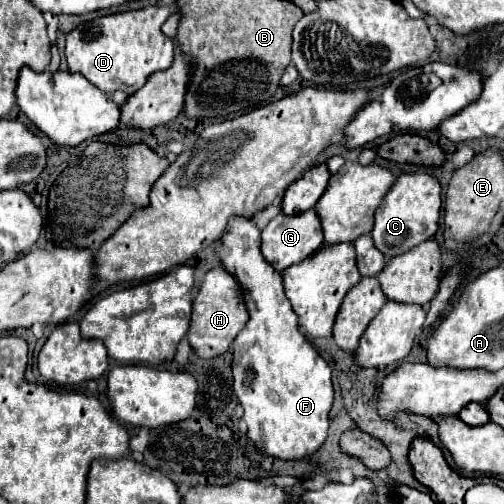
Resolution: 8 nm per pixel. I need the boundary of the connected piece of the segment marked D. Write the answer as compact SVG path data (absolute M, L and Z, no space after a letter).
M176 4L148 6L136 12L120 12L104 18L94 18L86 24L76 26L66 34L64 54L68 70L82 74L106 94L116 90L134 94L144 86L144 80L150 74L170 68L174 60L172 40L160 30L172 12L176 12Z

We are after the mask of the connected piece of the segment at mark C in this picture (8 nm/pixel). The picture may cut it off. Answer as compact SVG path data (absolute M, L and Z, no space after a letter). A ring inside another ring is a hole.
M400 174L394 186L384 196L382 204L374 212L374 246L386 256L408 252L412 246L430 240L438 230L440 206L442 206L442 188L430 174Z

